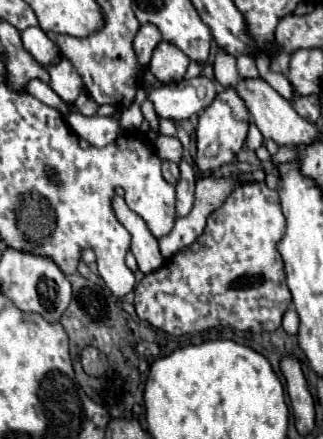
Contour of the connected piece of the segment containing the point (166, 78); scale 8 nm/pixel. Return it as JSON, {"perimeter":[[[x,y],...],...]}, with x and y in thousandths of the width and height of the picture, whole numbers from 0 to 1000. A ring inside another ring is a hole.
{"perimeter":[[[498,93],[474,121],[461,157],[492,185],[523,189],[523,185],[560,185],[579,162],[579,148],[585,134],[567,116],[554,116],[542,103],[517,93]]]}

